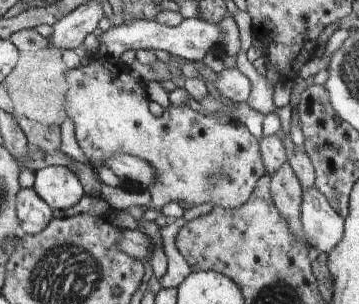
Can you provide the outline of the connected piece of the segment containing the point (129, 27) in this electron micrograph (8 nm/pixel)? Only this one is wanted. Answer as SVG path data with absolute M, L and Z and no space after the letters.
M185 18L180 25L169 27L165 24L158 23L155 20L135 19L130 23L124 23L111 27L108 31L103 32L99 40L99 50L97 56L101 58L110 58L119 62L120 55L127 49L136 50L153 50L161 51L165 54L178 55L183 60L199 61L209 53L211 49L215 49L217 45L221 45L225 39L225 33L221 31L218 23L209 23L199 18Z

